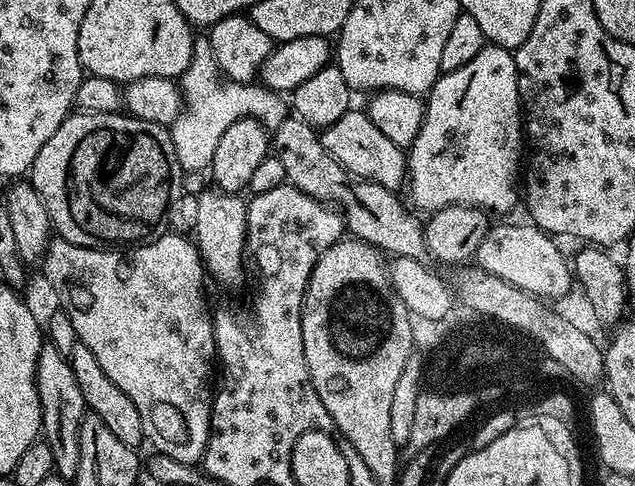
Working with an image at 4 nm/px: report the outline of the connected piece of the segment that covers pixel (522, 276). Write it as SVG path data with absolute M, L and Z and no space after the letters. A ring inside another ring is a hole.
M535 224L528 226L493 225L484 235L482 244L477 248L474 262L479 269L498 276L510 284L525 290L527 294L545 300L564 298L574 290L574 270L564 259L564 254L555 246L553 239Z

